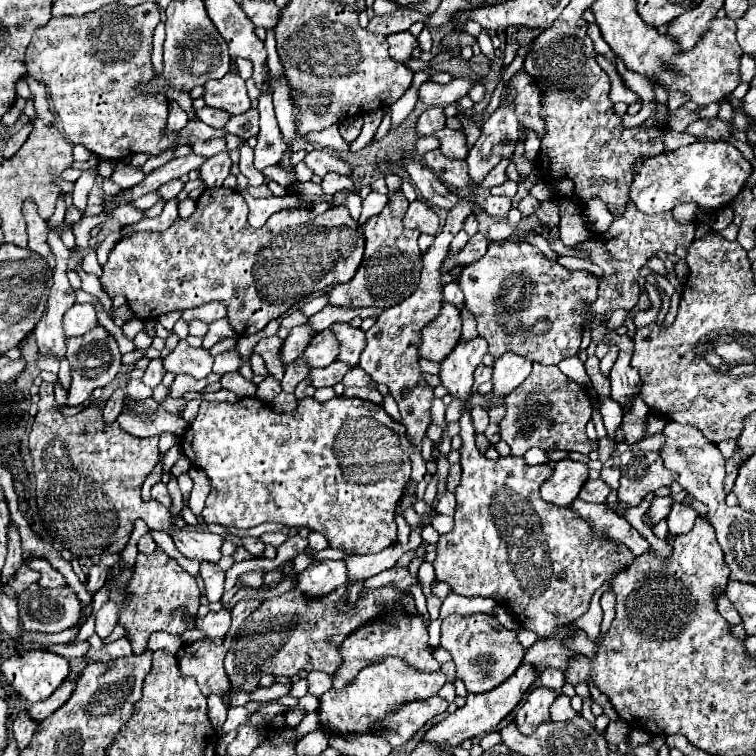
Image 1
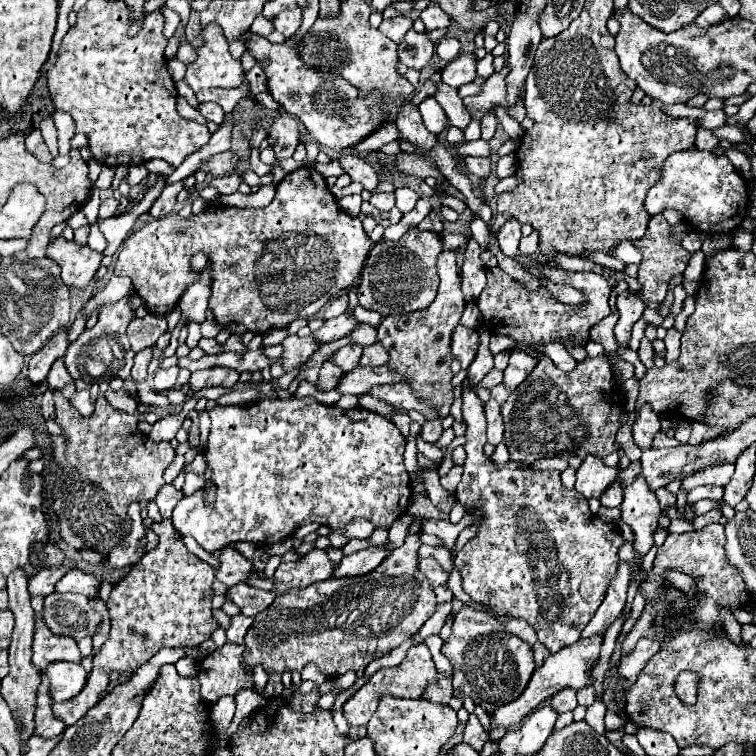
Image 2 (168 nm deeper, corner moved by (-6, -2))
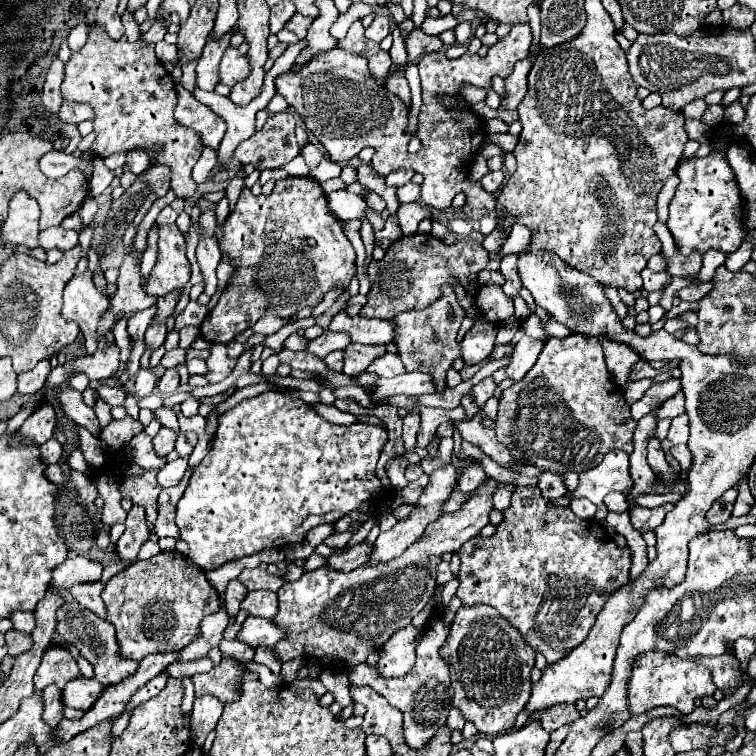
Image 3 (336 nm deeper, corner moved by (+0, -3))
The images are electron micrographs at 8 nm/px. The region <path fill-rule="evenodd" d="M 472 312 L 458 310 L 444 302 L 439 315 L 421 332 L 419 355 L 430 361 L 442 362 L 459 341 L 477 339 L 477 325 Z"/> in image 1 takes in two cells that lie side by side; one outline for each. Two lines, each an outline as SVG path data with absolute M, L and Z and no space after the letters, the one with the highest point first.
M444 302L439 315L421 332L419 355L430 361L442 362L461 341L460 310Z
M463 308L460 310L460 316L462 318L461 340L471 341L472 339L477 339L479 333L476 330L477 325L472 312Z

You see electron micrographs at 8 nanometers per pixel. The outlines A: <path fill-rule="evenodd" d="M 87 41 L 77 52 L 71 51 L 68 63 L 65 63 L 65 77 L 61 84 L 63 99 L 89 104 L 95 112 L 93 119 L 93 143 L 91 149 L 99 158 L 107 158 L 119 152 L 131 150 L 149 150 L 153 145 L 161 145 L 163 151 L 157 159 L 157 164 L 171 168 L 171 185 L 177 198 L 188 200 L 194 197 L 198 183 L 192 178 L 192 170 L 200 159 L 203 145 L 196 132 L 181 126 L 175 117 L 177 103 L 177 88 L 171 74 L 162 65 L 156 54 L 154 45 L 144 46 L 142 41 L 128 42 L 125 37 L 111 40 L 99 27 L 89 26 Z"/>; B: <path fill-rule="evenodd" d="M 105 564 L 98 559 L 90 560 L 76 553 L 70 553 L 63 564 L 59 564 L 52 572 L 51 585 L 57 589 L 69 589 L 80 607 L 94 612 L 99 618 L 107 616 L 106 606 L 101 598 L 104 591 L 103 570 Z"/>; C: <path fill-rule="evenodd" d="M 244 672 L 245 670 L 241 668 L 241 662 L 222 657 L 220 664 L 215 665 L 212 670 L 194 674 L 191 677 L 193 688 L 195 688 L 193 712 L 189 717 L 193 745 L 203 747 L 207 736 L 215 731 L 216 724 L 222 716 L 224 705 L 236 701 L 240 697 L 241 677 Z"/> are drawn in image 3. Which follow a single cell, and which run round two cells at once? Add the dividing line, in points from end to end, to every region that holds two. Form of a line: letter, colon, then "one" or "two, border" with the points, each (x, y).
A: one
B: two, border (101, 580), (78, 583), (68, 588)
C: two, border (195, 698), (210, 694), (225, 704)

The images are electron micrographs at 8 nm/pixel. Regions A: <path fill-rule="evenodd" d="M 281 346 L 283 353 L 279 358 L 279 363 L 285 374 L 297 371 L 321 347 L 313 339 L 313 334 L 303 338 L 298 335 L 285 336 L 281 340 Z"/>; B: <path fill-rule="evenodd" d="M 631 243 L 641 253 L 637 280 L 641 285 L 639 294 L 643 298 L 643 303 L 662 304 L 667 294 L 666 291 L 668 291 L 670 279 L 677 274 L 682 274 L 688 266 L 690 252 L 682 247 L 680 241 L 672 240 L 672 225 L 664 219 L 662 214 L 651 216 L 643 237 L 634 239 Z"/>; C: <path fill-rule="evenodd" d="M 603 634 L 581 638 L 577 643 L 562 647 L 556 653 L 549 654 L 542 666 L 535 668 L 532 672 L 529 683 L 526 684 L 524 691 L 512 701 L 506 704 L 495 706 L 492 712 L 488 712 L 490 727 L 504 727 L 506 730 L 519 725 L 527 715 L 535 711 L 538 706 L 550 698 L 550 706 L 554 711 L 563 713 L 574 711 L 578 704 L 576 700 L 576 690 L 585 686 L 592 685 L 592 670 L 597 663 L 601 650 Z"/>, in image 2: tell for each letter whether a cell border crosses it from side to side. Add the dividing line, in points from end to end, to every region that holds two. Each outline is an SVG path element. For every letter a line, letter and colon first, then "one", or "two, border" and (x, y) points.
A: one
B: one
C: two, border (575, 690), (572, 687), (565, 687), (558, 690), (551, 698)

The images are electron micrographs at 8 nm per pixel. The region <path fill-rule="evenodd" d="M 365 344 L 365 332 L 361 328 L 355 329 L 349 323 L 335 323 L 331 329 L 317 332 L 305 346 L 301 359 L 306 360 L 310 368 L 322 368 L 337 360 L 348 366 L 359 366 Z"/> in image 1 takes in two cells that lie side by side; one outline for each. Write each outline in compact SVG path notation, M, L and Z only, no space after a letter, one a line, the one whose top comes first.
M335 323L331 328L332 333L339 342L339 357L348 366L359 366L360 356L363 353L366 337L361 328L355 329L349 323Z
M331 329L317 332L305 350L301 359L306 360L310 368L322 368L331 365L339 357L339 342Z

